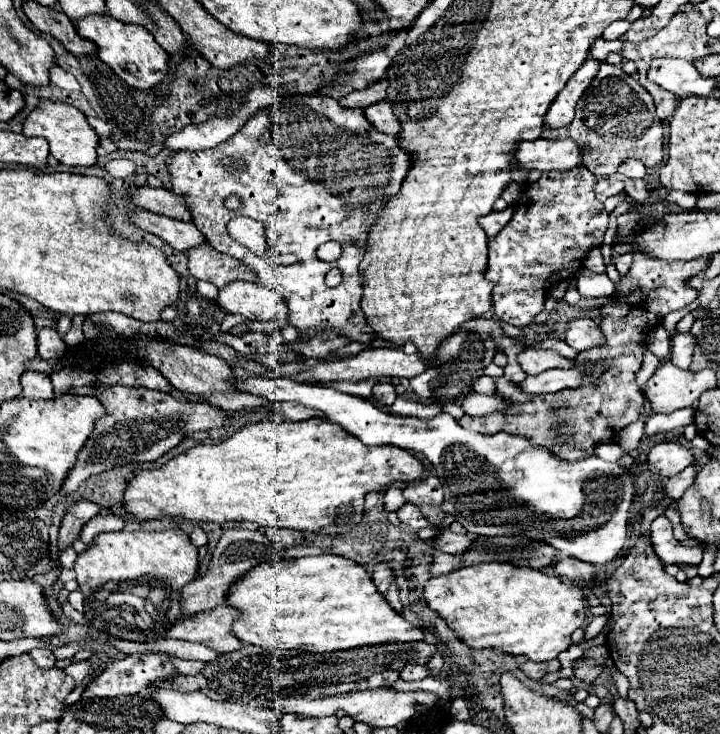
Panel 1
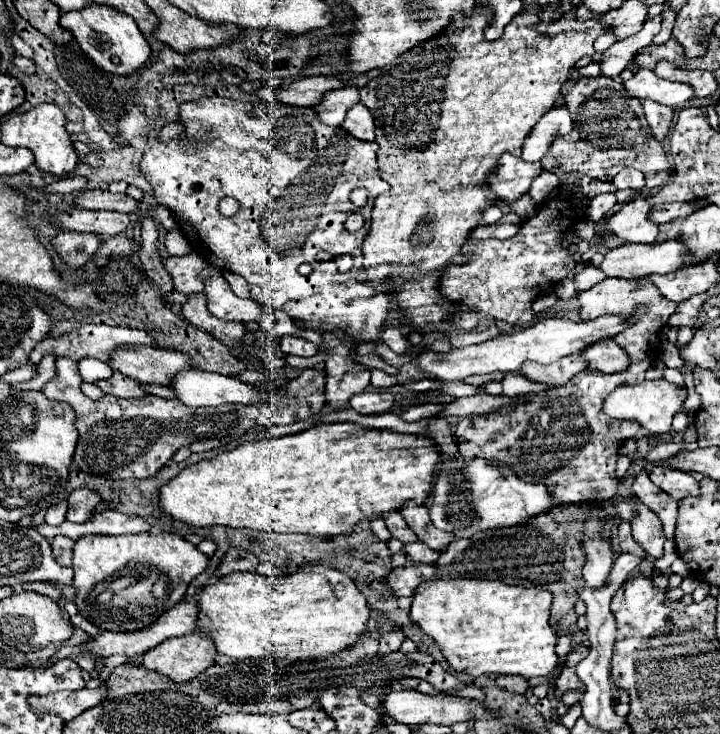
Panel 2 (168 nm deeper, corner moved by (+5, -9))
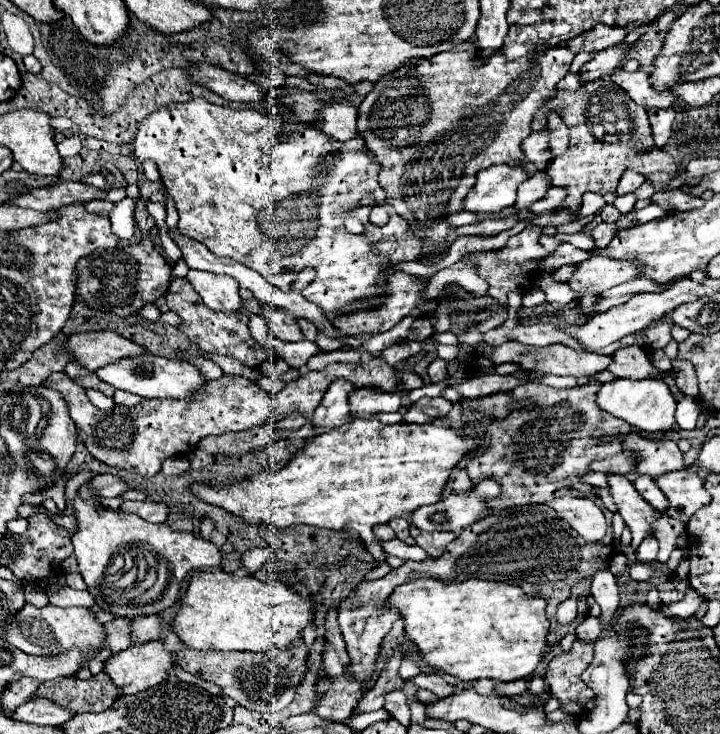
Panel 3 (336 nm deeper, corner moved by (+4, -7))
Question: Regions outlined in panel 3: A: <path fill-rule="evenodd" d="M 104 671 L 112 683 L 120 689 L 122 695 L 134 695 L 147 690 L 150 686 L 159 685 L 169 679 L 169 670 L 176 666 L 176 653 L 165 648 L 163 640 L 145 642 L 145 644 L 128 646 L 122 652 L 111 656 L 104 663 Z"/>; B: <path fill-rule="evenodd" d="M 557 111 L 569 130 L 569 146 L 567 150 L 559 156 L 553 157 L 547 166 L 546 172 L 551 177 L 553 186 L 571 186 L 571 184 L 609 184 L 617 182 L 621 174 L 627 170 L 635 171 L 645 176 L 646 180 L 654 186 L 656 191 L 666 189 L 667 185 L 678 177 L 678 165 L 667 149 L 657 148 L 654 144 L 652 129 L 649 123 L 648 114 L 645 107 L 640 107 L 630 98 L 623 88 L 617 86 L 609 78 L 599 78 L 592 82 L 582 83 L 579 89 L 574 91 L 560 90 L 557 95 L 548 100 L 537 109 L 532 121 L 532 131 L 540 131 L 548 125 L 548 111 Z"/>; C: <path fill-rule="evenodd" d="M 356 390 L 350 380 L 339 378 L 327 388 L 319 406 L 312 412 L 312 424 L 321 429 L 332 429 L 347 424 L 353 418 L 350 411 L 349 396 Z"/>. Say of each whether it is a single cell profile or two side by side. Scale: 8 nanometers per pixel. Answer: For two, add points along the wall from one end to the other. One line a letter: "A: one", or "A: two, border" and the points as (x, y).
A: one
B: one
C: one

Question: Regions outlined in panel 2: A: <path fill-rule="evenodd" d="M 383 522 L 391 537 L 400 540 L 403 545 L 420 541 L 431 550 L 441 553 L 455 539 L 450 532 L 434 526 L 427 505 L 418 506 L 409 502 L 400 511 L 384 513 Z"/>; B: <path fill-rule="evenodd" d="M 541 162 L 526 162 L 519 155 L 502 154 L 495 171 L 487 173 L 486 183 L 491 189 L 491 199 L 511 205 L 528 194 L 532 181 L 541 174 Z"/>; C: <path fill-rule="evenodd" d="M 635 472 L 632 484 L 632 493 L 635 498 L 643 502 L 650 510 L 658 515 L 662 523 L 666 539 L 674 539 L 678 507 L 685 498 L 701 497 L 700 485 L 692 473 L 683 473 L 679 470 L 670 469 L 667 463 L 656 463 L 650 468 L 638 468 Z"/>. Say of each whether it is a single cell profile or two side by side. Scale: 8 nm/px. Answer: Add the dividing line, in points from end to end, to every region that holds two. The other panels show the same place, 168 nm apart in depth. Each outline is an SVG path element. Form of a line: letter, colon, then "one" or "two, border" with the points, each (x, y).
A: two, border (400, 511), (399, 514), (418, 540)
B: one
C: two, border (648, 468), (649, 478), (679, 504)

